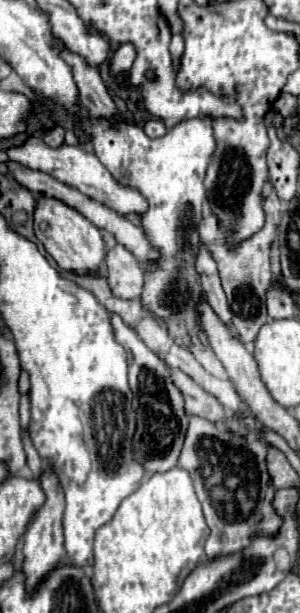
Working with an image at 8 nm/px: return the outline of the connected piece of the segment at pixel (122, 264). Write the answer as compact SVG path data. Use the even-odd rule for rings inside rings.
M118 244L106 254L106 280L116 298L140 298L144 286L144 270L132 252Z

